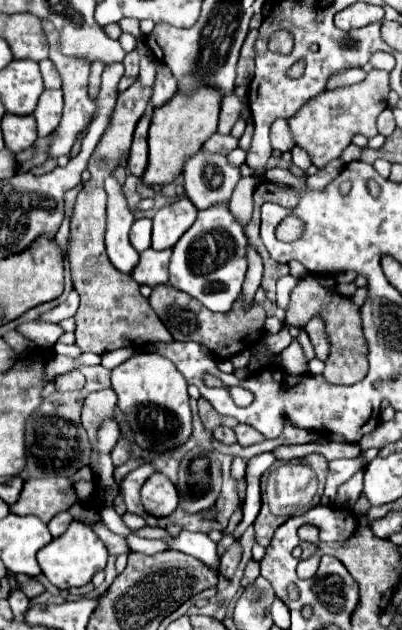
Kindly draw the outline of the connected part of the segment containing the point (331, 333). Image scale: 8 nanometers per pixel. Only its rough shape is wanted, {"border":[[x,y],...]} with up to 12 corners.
{"border":[[311,274],[290,294],[285,324],[321,316],[331,342],[323,378],[355,384],[369,370],[361,312]]}

